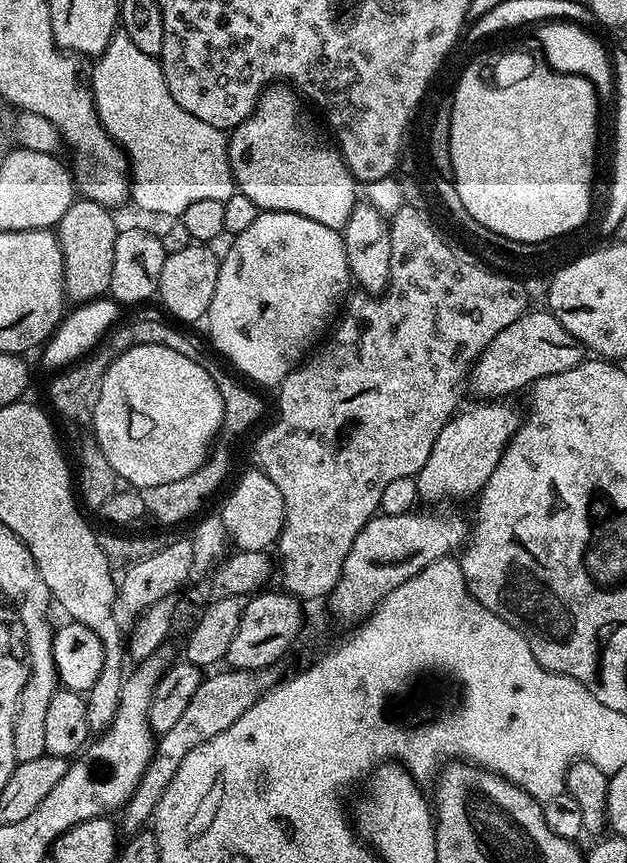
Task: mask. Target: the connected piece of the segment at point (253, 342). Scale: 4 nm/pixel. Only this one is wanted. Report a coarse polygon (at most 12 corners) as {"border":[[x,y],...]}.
{"border":[[261,211],[220,261],[212,344],[279,386],[349,295],[344,237]]}

